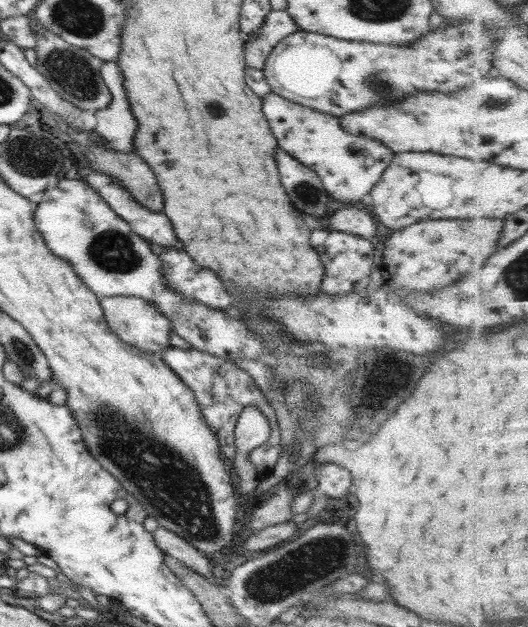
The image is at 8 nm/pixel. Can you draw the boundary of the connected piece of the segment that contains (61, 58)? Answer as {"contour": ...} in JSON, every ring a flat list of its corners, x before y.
{"contour":[[34,24,36,35,37,62,35,68,48,80,50,87,65,100,82,109,101,110,112,100,112,95,101,78,100,67,103,63,98,57,89,57,88,50,70,45,60,36,40,25]]}

